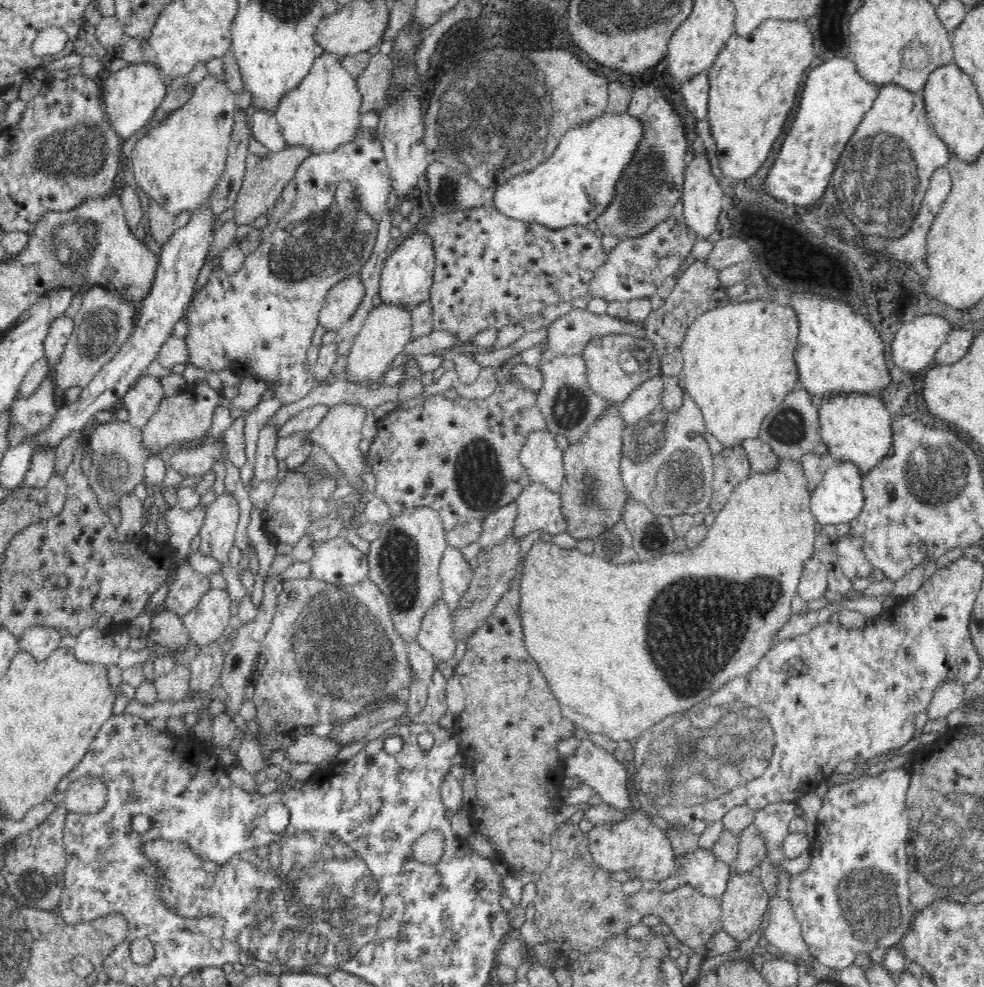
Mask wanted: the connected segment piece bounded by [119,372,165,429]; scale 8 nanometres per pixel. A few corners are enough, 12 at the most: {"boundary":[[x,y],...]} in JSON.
{"boundary":[[146,372],[119,405],[141,429],[165,398]]}

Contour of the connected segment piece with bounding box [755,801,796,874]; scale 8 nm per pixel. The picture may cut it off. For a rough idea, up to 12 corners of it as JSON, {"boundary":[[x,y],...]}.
{"boundary":[[794,802],[775,803],[755,812],[767,857],[790,874],[784,838],[795,817]]}

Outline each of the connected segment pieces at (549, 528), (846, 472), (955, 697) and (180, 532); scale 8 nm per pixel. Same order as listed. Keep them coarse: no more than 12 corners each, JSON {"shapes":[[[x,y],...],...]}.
{"shapes":[[[534,481],[516,501],[511,532],[566,532],[558,492]],[[831,461],[811,492],[816,522],[850,523],[864,506],[854,463]],[[946,681],[927,706],[930,720],[961,707],[965,687]],[[199,504],[166,512],[176,563],[187,560],[205,521]]]}

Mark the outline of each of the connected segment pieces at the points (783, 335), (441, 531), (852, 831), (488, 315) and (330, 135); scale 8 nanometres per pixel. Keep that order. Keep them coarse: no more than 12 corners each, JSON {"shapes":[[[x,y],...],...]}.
{"shapes":[[[762,297],[705,311],[685,391],[725,448],[799,387],[800,323]],[[406,508],[382,525],[368,579],[400,638],[443,598],[440,515]],[[911,777],[823,797],[789,899],[841,971],[909,930]],[[434,215],[433,330],[462,345],[588,298],[588,227]],[[324,52],[274,112],[285,142],[334,152],[360,130],[362,93]]]}

